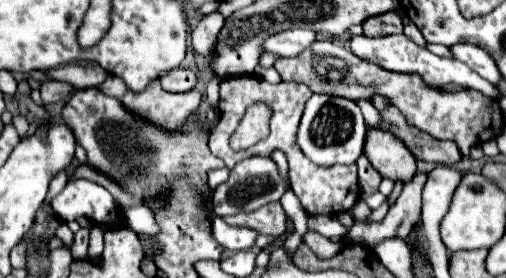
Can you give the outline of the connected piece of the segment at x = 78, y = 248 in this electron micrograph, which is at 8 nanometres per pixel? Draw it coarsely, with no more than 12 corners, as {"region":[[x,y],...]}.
{"region":[[81,228],[71,244],[75,260],[89,260],[89,228]]}

